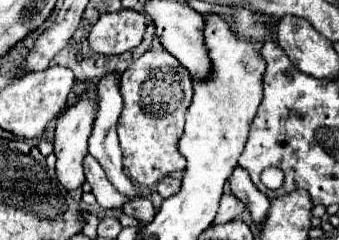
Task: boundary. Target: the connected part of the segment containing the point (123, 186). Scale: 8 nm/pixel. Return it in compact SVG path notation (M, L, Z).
M106 73L100 81L98 81L98 89L96 89L96 103L98 103L98 111L96 111L96 119L94 119L94 127L92 127L92 133L90 133L90 139L88 139L88 153L98 159L98 163L102 165L102 169L106 171L110 183L114 183L114 187L128 195L128 199L134 199L138 197L134 185L130 183L130 179L122 173L120 169L120 163L122 163L122 149L118 145L118 135L116 135L116 123L118 123L118 117L122 113L122 95L120 95L120 87L118 87L118 81L120 81L120 75L118 73Z

